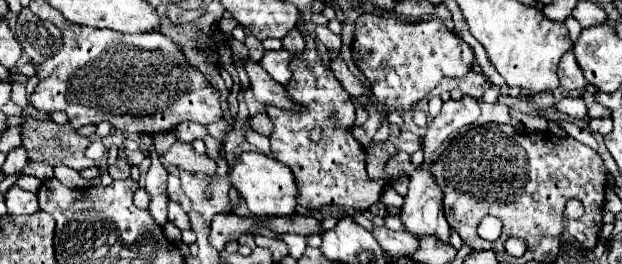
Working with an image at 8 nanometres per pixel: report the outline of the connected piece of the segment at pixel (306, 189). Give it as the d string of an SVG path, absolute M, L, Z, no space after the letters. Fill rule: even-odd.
M304 19L298 21L298 27L306 35L306 51L302 57L294 57L292 61L292 83L286 85L290 97L296 103L302 103L306 111L302 115L292 111L282 111L278 107L266 107L268 117L274 123L274 131L270 135L272 143L272 157L288 165L298 183L298 203L308 209L318 209L324 205L338 205L338 207L354 207L354 209L368 209L372 207L382 189L404 171L404 153L396 153L386 165L384 179L372 181L366 175L364 167L364 147L352 137L350 129L354 125L354 103L350 95L344 91L342 83L334 77L328 65L322 63L312 37L304 29ZM312 129L320 129L322 137L318 143L310 139Z

